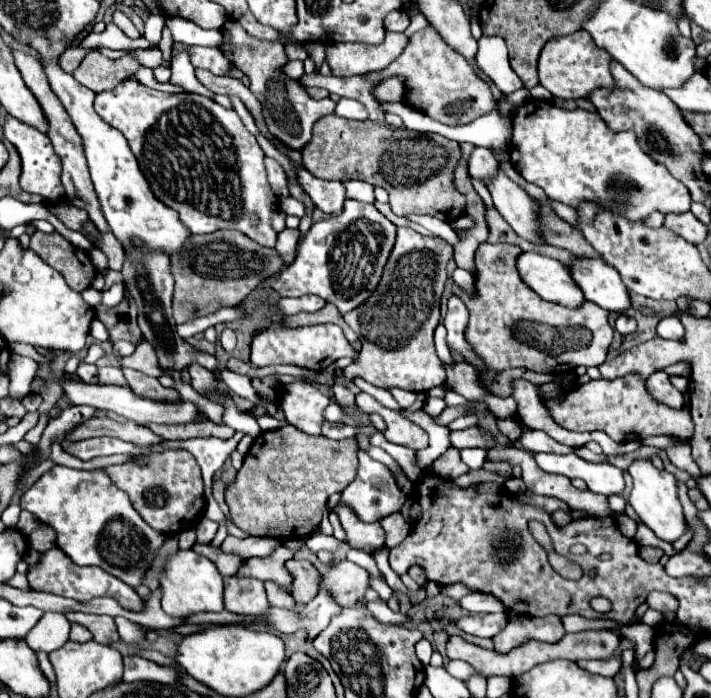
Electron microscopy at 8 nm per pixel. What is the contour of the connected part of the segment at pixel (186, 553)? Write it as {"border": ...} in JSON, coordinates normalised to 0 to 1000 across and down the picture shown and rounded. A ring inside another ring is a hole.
{"border":[[[250,788],[248,794],[233,799],[233,811],[222,825],[228,842],[228,874],[248,885],[264,885],[278,877],[309,877],[315,874],[312,848],[315,834],[301,811],[290,797],[276,794],[273,788]]]}

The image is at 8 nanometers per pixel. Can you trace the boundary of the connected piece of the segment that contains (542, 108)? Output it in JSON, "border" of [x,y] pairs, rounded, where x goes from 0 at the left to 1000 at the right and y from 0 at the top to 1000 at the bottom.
{"border":[[[740,146],[720,166],[720,206],[717,226],[726,246],[754,266],[759,266],[768,281],[810,298],[816,289],[844,292],[864,307],[875,307],[883,315],[911,312],[917,304],[928,301],[934,307],[956,307],[970,301],[970,278],[962,264],[956,264],[934,238],[923,235],[897,206],[889,189],[861,189],[841,160],[827,158],[790,158],[774,146]]]}

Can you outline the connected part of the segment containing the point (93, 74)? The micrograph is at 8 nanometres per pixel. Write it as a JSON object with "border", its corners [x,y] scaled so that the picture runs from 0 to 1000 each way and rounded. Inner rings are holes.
{"border":[[[132,69],[124,74],[115,92],[101,103],[101,109],[129,132],[143,132],[143,129],[160,129],[169,117],[186,112],[194,97],[197,89],[183,77],[166,86],[155,86]]]}

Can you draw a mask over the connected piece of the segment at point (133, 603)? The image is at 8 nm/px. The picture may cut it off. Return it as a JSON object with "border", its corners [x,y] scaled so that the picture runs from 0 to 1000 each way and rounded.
{"border":[[[70,785],[70,788],[59,791],[53,808],[42,811],[37,825],[39,825],[42,842],[53,845],[53,848],[73,848],[73,851],[82,851],[90,857],[104,857],[110,862],[124,862],[135,854],[155,854],[180,874],[200,874],[200,868],[203,868],[203,860],[180,837],[174,837],[163,825],[158,825],[135,811],[104,808],[101,802],[96,802],[96,797],[90,797],[90,791],[84,791],[84,785]]]}

